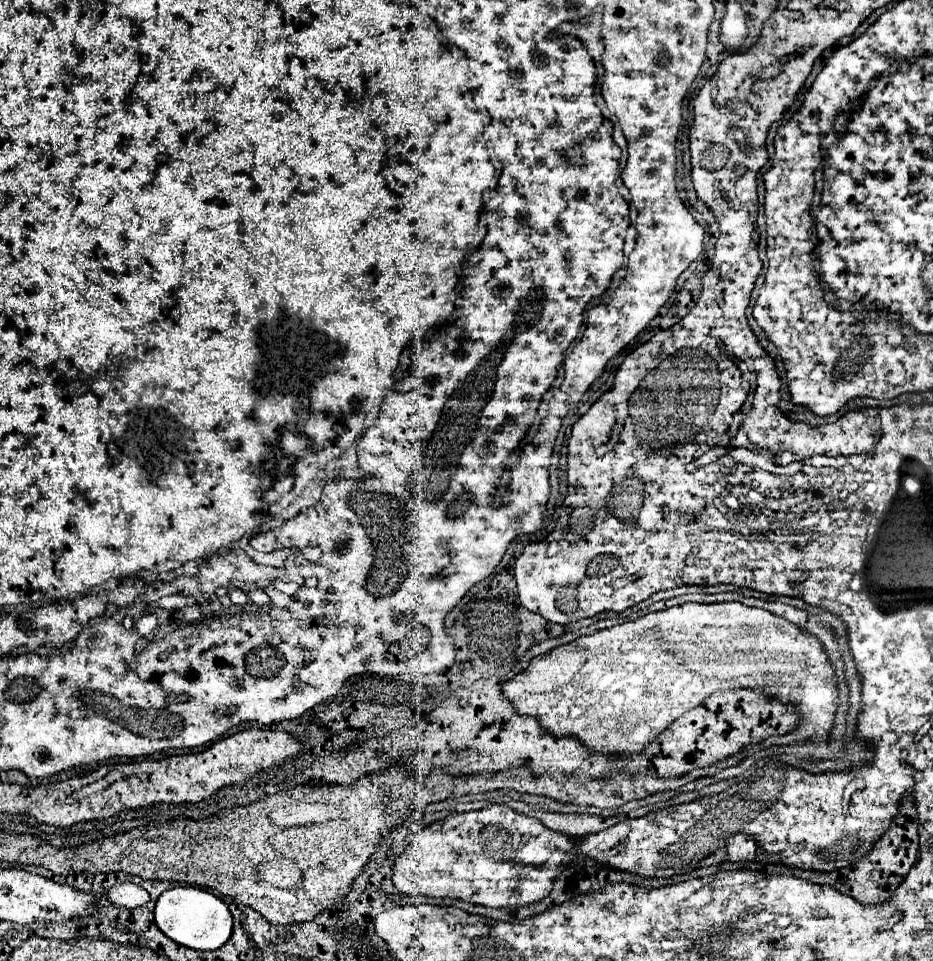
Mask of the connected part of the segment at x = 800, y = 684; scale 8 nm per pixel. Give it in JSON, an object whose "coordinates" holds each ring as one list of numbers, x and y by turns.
{"coordinates":[[740,602,682,604,590,636,580,636,574,642,532,658,522,674,502,686,502,692,518,706,518,712,538,716,540,724,556,736,574,734,590,750,600,752,640,752,658,732,682,716,682,712,688,712,694,704,702,704,712,692,734,688,762,688,780,700,798,704,804,720,798,730,780,740,782,744,822,744,830,738,840,700,834,666,822,642,764,608,748,608]]}

